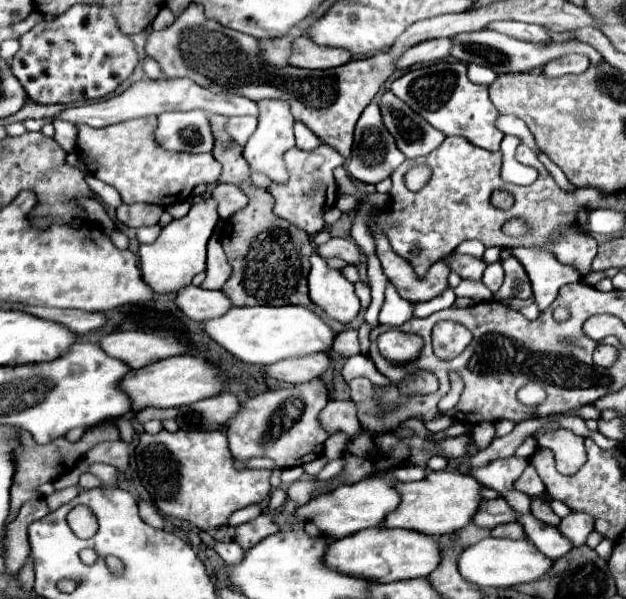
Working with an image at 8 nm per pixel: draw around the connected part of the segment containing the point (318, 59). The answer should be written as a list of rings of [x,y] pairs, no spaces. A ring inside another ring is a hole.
[[[301,36],[301,38],[295,40],[295,50],[293,50],[291,58],[289,58],[289,64],[297,66],[297,68],[325,70],[325,68],[343,66],[351,58],[353,58],[353,54],[349,50],[331,48],[331,46],[319,46],[311,38]]]

